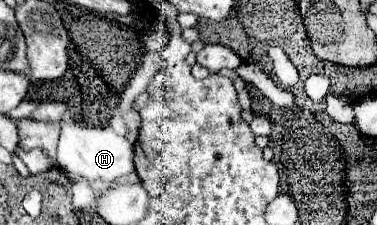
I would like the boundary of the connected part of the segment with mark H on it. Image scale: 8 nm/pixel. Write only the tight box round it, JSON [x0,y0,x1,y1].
[58,122,134,182]

